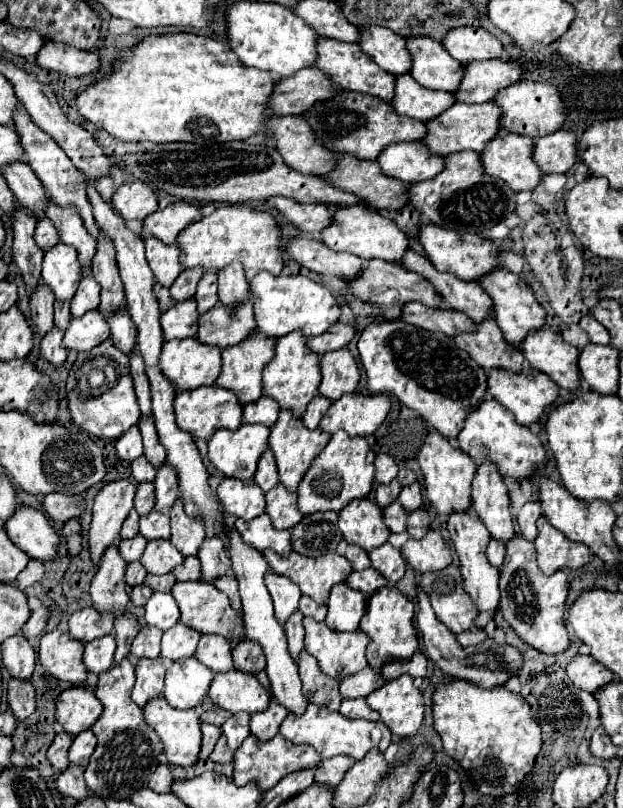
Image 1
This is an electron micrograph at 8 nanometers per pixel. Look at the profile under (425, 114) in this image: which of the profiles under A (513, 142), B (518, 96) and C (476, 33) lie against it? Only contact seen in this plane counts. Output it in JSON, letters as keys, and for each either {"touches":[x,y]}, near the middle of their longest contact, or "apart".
{"A":"apart","B":"apart","C":"apart"}

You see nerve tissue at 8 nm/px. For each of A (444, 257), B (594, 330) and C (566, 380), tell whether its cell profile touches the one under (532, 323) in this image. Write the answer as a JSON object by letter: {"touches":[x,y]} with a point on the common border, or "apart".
{"A":{"touches":[488,273]},"B":"apart","C":{"touches":[531,332]}}

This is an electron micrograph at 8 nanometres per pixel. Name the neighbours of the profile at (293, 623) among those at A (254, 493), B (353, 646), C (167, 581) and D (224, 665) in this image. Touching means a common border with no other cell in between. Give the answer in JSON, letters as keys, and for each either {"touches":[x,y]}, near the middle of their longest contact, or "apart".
{"A":"apart","B":{"touches":[303,631]},"C":"apart","D":"apart"}

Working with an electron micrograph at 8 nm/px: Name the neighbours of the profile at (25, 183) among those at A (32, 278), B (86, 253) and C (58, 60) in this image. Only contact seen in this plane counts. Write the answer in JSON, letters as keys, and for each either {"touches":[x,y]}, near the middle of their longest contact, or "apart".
{"A":{"touches":[28,211]},"B":{"touches":[45,206]},"C":"apart"}

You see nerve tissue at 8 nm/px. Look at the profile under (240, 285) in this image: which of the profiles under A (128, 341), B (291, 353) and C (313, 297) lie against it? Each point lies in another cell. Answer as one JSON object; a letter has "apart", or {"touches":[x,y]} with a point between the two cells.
{"A":"apart","B":"apart","C":{"touches":[249,289]}}

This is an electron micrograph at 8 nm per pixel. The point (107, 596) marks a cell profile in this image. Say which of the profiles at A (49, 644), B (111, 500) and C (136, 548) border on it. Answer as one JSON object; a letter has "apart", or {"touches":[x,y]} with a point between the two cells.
{"A":"apart","B":{"touches":[104,551]},"C":{"touches":[120,555]}}

